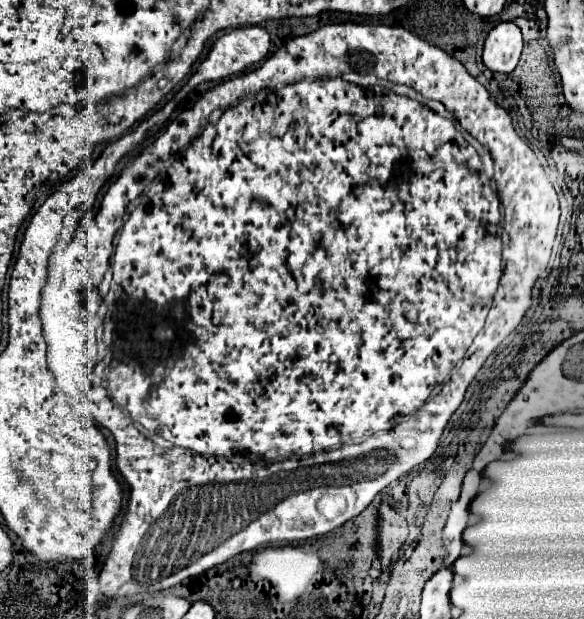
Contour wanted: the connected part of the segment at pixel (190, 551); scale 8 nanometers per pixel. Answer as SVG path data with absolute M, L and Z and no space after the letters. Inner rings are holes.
M346 22L346 24L326 24L326 26L322 26L322 28L318 28L318 30L314 30L314 32L310 32L310 34L304 34L304 36L298 36L298 38L294 38L294 40L290 40L290 42L286 42L286 44L284 44L284 46L282 46L282 48L278 48L278 50L276 50L276 52L274 52L274 54L272 54L272 56L270 56L270 58L268 58L268 60L266 60L266 62L264 62L264 64L262 64L262 66L260 66L260 68L256 68L256 70L252 70L252 72L246 72L246 74L242 74L242 76L236 76L236 78L230 78L230 80L226 80L226 82L220 82L220 84L216 84L216 86L214 86L214 88L210 88L210 90L208 90L208 92L206 92L206 94L202 94L202 95L201 95L201 96L199 96L199 97L198 97L198 99L197 99L197 100L196 100L196 104L194 104L194 106L192 106L192 108L190 108L190 109L188 109L188 110L186 110L186 112L182 112L182 114L180 114L180 116L176 116L176 118L174 118L174 120L172 120L172 122L170 122L170 124L168 124L168 126L166 126L166 130L163 130L163 132L162 132L162 134L159 134L159 136L158 136L158 137L157 137L157 138L156 138L156 139L155 139L155 141L154 141L154 142L153 142L153 143L151 143L151 144L150 144L150 145L148 145L148 146L146 146L146 148L144 148L144 150L142 150L142 152L140 152L140 154L138 154L138 156L136 156L136 158L134 158L134 160L132 160L132 162L130 162L130 164L126 164L126 168L124 168L124 170L122 170L122 174L120 174L120 176L118 176L118 178L116 178L116 180L114 180L114 182L112 182L112 184L110 184L110 188L108 188L108 192L106 192L106 194L104 194L104 198L102 198L102 202L100 202L100 208L98 208L98 212L96 212L96 216L94 216L94 217L93 217L93 218L91 218L91 219L90 219L90 218L89 218L89 217L87 217L87 215L85 215L85 216L83 216L83 217L82 217L82 218L81 218L81 219L80 219L80 206L78 206L78 208L74 208L74 210L72 210L72 212L74 212L74 211L78 211L78 212L77 212L77 213L78 213L78 216L79 216L79 218L78 218L78 221L77 221L77 225L76 225L76 227L75 227L75 228L73 228L73 229L72 229L72 226L71 226L71 225L69 225L69 226L68 226L68 227L66 227L66 226L65 226L65 225L64 225L64 219L65 219L65 217L66 217L66 216L64 216L64 218L62 218L62 230L60 230L60 234L58 234L58 240L56 240L56 244L54 244L54 248L52 248L52 250L50 250L50 256L48 256L48 264L46 264L46 278L47 278L47 275L48 275L48 278L47 278L47 282L46 282L46 286L44 286L44 290L42 290L42 304L40 304L40 309L39 309L39 310L40 310L40 320L42 320L42 330L44 330L44 340L46 340L46 344L48 344L48 370L50 370L50 372L52 372L52 374L54 374L54 378L56 378L56 386L58 386L58 388L60 388L60 390L62 390L62 392L64 392L64 394L66 394L66 396L68 396L68 398L76 398L76 400L80 400L80 402L84 402L84 403L88 403L88 404L89 404L89 405L91 405L91 411L92 411L92 412L91 412L91 414L92 414L92 417L93 417L93 418L94 418L94 420L95 420L95 422L97 422L97 424L98 424L98 425L100 425L100 426L102 426L102 427L104 427L104 428L108 428L108 432L110 432L110 434L112 434L112 436L114 436L114 442L116 442L116 470L118 470L118 472L120 472L120 476L122 476L122 478L124 478L124 482L126 482L126 484L128 484L128 488L130 488L130 498L128 498L128 508L126 508L126 512L124 512L124 516L122 516L122 522L120 522L120 526L118 526L118 530L116 530L116 534L114 534L114 538L112 538L112 550L110 550L110 554L108 554L108 558L106 558L106 564L104 564L104 568L102 568L102 572L100 572L100 590L102 590L102 594L108 594L108 596L112 596L112 598L120 598L120 596L132 596L132 594L144 594L144 592L158 592L158 590L166 590L166 588L172 588L172 586L174 586L174 584L178 584L178 582L182 582L182 580L186 580L186 578L190 578L190 576L200 576L200 574L202 574L202 572L206 572L206 570L210 570L210 568L214 568L214 566L218 566L218 564L224 564L224 562L228 562L228 560L230 560L230 558L234 558L234 556L236 556L236 554L242 554L242 552L252 552L252 550L258 550L258 548L260 548L260 546L262 546L262 544L270 544L270 542L300 542L300 540L308 540L308 538L314 538L314 536L320 536L320 534L328 534L328 532L330 532L330 530L334 530L334 528L338 528L338 526L342 526L342 524L344 524L344 522L348 522L348 520L350 520L350 518L354 518L354 516L358 516L358 514L360 514L360 512L362 512L362 510L364 510L364 508L366 508L366 506L368 506L368 504L370 504L370 502L372 502L372 500L374 500L374 496L376 496L376 494L378 494L378 492L380 492L380 490L384 490L384 488L386 488L386 486L388 486L388 484L390 484L390 482L394 482L394 480L396 480L396 478L400 478L400 476L402 476L402 474L406 474L406 472L410 472L410 470L412 470L412 468L414 468L414 466L418 466L418 464L422 464L422 462L424 462L424 460L428 460L428 458L430 458L430 456L432 456L432 454L434 454L434 450L436 450L436 446L438 446L438 440L440 440L440 436L442 436L442 432L444 432L444 426L446 426L446 424L448 424L448 420L450 420L450 416L452 416L452 414L454 414L454 412L456 412L456 408L458 408L458 406L460 406L460 402L462 402L462 400L464 400L464 392L466 392L466 388L468 388L468 384L470 384L470 382L472 382L472 378L474 378L474 376L476 376L476 372L478 372L478 370L480 370L480 368L482 368L482 364L484 364L484 360L486 360L486 358L488 358L488 356L490 356L490 354L492 354L492 352L494 352L494 350L496 350L496 348L498 348L498 346L500 346L500 342L502 342L502 340L504 340L504 338L506 338L506 336L508 336L508 334L510 334L510 332L512 332L512 330L514 330L514 328L516 328L516 326L518 326L518 324L520 324L520 320L522 320L522 318L524 318L524 314L526 314L526 310L528 310L528 308L530 308L530 290L532 290L532 286L534 286L534 282L536 282L536 278L538 278L538 276L540 276L540 274L542 274L542 272L544 272L544 268L546 268L546 264L548 264L548 258L550 258L550 252L552 252L552 244L554 244L554 238L556 238L556 226L558 226L558 218L560 218L560 204L558 204L558 194L556 194L556 190L554 190L554 184L552 184L552 182L550 182L550 178L548 178L548 174L546 174L546 170L544 170L544 166L542 166L542 164L540 164L540 160L538 160L538 158L536 158L536 154L534 154L534 150L532 150L532 148L530 148L530 146L528 146L528 144L526 144L526 142L524 142L524 140L522 140L522 138L520 138L520 136L518 136L518 132L516 132L516 130L514 130L514 124L512 124L512 118L510 118L510 114L508 114L508 112L506 112L506 110L504 110L504 108L502 108L502 106L498 106L498 104L496 104L496 102L492 102L492 98L490 98L490 94L488 94L488 90L486 90L486 88L484 88L484 86L482 86L482 84L480 84L480 82L478 82L478 80L476 80L476 78L474 78L474 76L470 76L470 74L468 74L468 72L466 72L466 68L464 68L464 64L462 64L462 62L460 62L460 60L456 60L456 58L454 58L454 56L452 56L452 54L448 54L448 52L446 52L446 50L442 50L442 48L438 48L438 46L432 46L432 44L428 44L428 42L426 42L426 40L422 40L422 38L420 38L420 36L416 36L416 34L412 34L412 32L408 32L408 30L404 30L404 28L398 28L398 26L384 26L384 24L372 24L372 26L370 26L370 24L352 24L352 22ZM346 72L362 72L362 74L368 74L368 72L370 72L370 74L376 74L376 76L378 76L378 78L382 78L382 80L388 80L388 82L394 82L394 84L406 84L406 86L410 86L410 88L414 88L414 90L418 90L418 92L420 92L420 94L424 94L424 96L426 96L426 98L430 98L430 100L427 100L427 101L426 101L426 103L424 103L424 104L422 104L422 102L416 102L416 100L412 100L412 98L408 98L408 96L400 96L400 94L394 94L394 92L390 92L390 90L388 90L388 88L382 88L382 90L380 90L380 88L374 88L374 90L370 90L370 88L372 88L372 86L358 86L358 84L354 84L354 82L348 82L348 80L344 80L344 78L334 78L334 76L342 76L342 74L346 74ZM216 106L224 106L224 108L226 108L226 106L228 106L228 108L226 108L226 110L224 110L224 114L222 114L222 116L220 116L220 118L218 118L218 122L216 122L216 124L214 124L214 126L212 126L212 130L210 130L210 128L206 128L206 126L204 126L204 124L206 124L206 122L208 122L208 114L210 114L210 112L212 112L212 108L216 108ZM466 134L467 134L467 135L469 135L469 136L470 136L470 138L472 138L472 139L474 139L474 140L475 140L475 142L468 142L468 141L467 141L467 140L466 140L466 138L465 138L465 135L466 135ZM180 146L188 146L188 148L186 148L186 150L184 150L184 152L182 152L182 154L180 154L180 156L178 156L178 158L176 158L176 160L174 160L174 162L172 162L172 164L170 164L170 168L168 168L168 172L166 172L166 174L160 174L160 170L162 170L162 166L164 166L164 162L166 162L166 160L168 160L168 156L170 156L170 152L176 152L176 148L180 148ZM150 182L152 182L152 186L150 186L150 190L148 190L148 194L144 194L144 198L142 198L142 199L141 199L141 198L140 198L140 197L142 197L142 195L140 195L140 196L138 196L138 194L140 194L140 192L142 192L142 190L144 190L144 188L146 188L146 186L148 186L148 184L150 184ZM498 196L500 196L500 202L502 202L502 206L504 206L504 228L502 228L502 220L500 220L500 202L498 202ZM334 208L336 208L336 210L338 210L338 214L334 214L334 212L332 212L332 210L334 210ZM504 230L506 230L506 232L508 232L508 236L510 236L510 244L508 244L508 248L504 248L504 254L502 254L502 234L504 234ZM114 234L116 234L116 236L115 236L115 240L118 240L118 244L116 244L116 254L114 254L114 260L113 260L113 256L112 256L112 257L111 257L111 258L110 258L110 267L109 267L109 268L106 268L106 272L104 272L104 274L102 274L102 280L103 280L103 281L111 281L111 280L112 280L112 275L113 275L113 270L114 270L114 280L112 280L112 322L114 322L114 333L113 333L113 339L103 339L103 338L102 338L102 335L103 335L103 332L104 332L104 319L105 319L105 315L106 315L106 313L107 313L107 305L106 305L106 303L105 303L105 302L103 302L103 301L102 301L102 298L101 298L101 296L100 296L100 294L99 294L99 290L98 290L98 286L92 286L92 270L90 270L90 268L92 268L92 258L94 258L94 254L96 254L96 252L112 252L112 250L114 250L114 246L112 246L112 240L114 240ZM196 334L198 334L198 338L200 338L200 342L196 342L196 346L200 346L200 350L202 350L202 356L200 356L200 358L196 358L196 356L194 356L194 358L190 358L190 356L188 356L188 338L190 338L190 336L196 336ZM438 384L442 384L442 388L440 388L440 392L438 392L438 394L434 394L434 396L430 396L430 394L432 394L432 390L434 390L434 386L438 386ZM212 456L244 456L244 458L246 458L246 460L226 460L226 458L224 458L224 460L216 460L216 458L212 458ZM324 496L328 496L328 498L330 498L330 500L332 500L332 518L326 518L326 516L324 516L324 514L322 514L322 510L320 510L320 508L318 508L318 502L320 502L320 500L322 500L322 498L324 498Z

